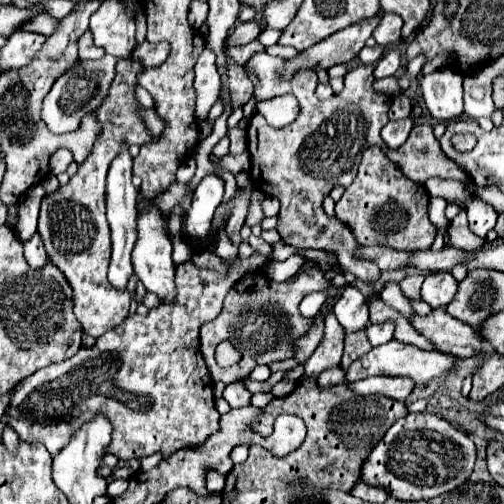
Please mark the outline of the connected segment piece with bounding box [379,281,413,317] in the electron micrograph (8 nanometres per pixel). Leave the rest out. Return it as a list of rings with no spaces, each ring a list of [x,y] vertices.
[[[385,281],[385,283],[383,283],[383,289],[381,289],[379,295],[381,295],[381,299],[383,299],[387,305],[395,307],[397,311],[401,311],[401,315],[407,317],[407,313],[413,313],[413,307],[411,307],[409,299],[401,293],[401,289],[399,289],[397,283],[393,283],[393,281]]]

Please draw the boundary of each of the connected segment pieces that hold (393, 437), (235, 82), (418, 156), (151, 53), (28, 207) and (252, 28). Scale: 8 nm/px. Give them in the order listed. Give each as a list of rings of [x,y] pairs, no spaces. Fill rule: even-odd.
[[[409,413],[395,421],[361,465],[361,483],[385,489],[401,501],[421,501],[457,489],[475,465],[475,445],[467,433],[429,413]]]
[[[229,59],[229,87],[231,87],[231,103],[233,107],[239,107],[241,103],[247,103],[253,97],[253,85],[247,79],[245,71],[237,67]]]
[[[431,127],[413,129],[401,149],[385,147],[385,155],[389,155],[389,159],[395,159],[401,171],[405,171],[405,175],[417,183],[425,183],[429,177],[471,183],[451,159],[445,159],[445,155],[441,155]]]
[[[143,41],[137,49],[135,49],[135,57],[137,61],[141,61],[145,67],[157,67],[161,63],[167,61],[169,57],[169,43],[167,41],[161,41],[161,43],[149,43],[149,41]]]
[[[41,185],[31,187],[25,197],[19,201],[19,221],[15,225],[15,233],[21,243],[29,241],[37,229],[37,215],[39,215],[39,203],[45,197],[45,189]]]
[[[249,21],[249,23],[239,23],[231,35],[225,39],[227,47],[235,47],[235,45],[247,45],[253,39],[257,39],[261,33],[261,23],[257,21]]]

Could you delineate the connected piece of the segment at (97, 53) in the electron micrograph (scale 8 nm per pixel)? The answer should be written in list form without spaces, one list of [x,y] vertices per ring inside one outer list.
[[[87,31],[81,39],[79,39],[79,57],[81,59],[101,59],[105,55],[105,51],[101,51],[101,47],[97,47],[93,43],[93,35]]]

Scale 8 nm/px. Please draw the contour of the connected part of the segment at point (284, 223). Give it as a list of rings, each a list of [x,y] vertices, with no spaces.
[[[259,51],[251,57],[249,65],[259,77],[254,97],[261,100],[271,99],[284,93],[295,93],[301,103],[301,115],[287,127],[271,127],[263,115],[253,115],[247,125],[249,155],[251,155],[251,179],[257,189],[269,197],[281,201],[281,213],[277,231],[281,239],[299,249],[331,249],[339,253],[341,265],[351,271],[359,281],[375,285],[381,277],[373,263],[353,259],[353,251],[359,247],[353,239],[353,233],[339,223],[329,219],[321,207],[325,195],[333,187],[349,187],[357,175],[357,167],[365,149],[373,145],[385,145],[381,139],[381,127],[387,123],[387,111],[391,97],[377,93],[373,89],[373,71],[375,65],[357,65],[345,75],[345,87],[341,95],[331,99],[317,99],[317,73],[299,71],[291,81],[277,79],[277,63],[283,63],[281,57],[271,57],[265,51]]]

